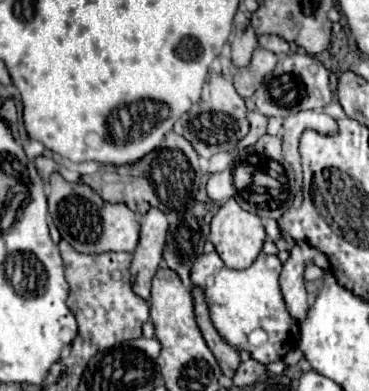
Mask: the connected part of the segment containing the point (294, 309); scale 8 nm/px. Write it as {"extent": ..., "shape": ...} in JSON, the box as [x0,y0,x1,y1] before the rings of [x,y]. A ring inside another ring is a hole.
{"extent":[281,246,327,322],"shape":[[[293,246],[289,260],[283,264],[283,272],[281,272],[281,292],[285,296],[287,302],[287,310],[289,314],[297,320],[303,322],[309,310],[307,304],[307,292],[305,292],[305,280],[303,280],[303,270],[307,266],[307,262],[315,262],[317,266],[327,268],[327,256],[311,246]]]}

